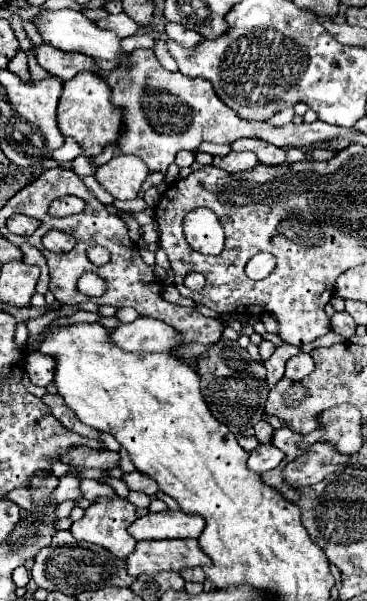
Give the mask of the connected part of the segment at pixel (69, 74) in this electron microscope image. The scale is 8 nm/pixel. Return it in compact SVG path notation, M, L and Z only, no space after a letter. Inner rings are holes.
M45 42L33 44L31 52L35 54L41 68L63 80L71 80L75 74L85 70L101 74L101 70L95 68L93 58L87 58L83 54L65 54L65 50L57 50L55 46L45 46Z

